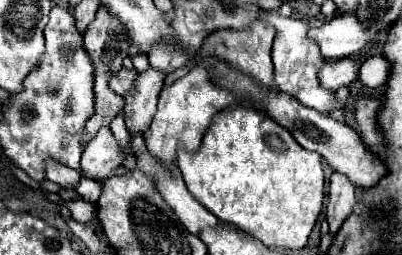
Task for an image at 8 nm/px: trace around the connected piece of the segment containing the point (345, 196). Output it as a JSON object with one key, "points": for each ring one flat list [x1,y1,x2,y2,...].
{"points":[[333,173,329,181,329,203,327,203,327,221,331,235,335,235,341,227,341,223,347,219,349,213,353,213,357,205,357,193,355,185,341,173]]}

